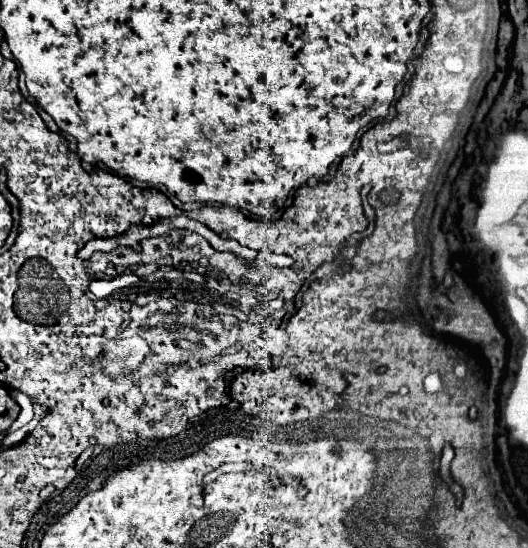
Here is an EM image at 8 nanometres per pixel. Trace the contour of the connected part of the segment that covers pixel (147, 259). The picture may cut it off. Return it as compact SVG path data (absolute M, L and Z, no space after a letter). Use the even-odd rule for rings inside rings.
M149 237L143 239L139 244L141 246L141 251L139 251L139 264L150 263L155 264L160 256L156 256L156 249L154 245L160 245L160 241L170 241L170 237Z

